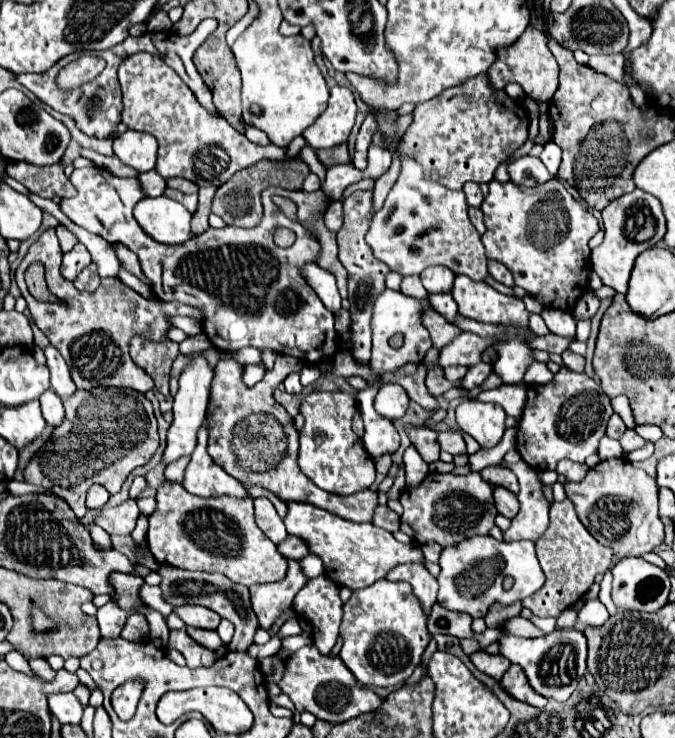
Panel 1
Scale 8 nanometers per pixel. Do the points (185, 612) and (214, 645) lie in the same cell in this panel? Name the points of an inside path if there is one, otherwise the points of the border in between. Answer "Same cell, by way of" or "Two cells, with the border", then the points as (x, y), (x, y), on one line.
Two cells, with the border (186, 627), (192, 626), (199, 627), (200, 629), (205, 630), (216, 630)

